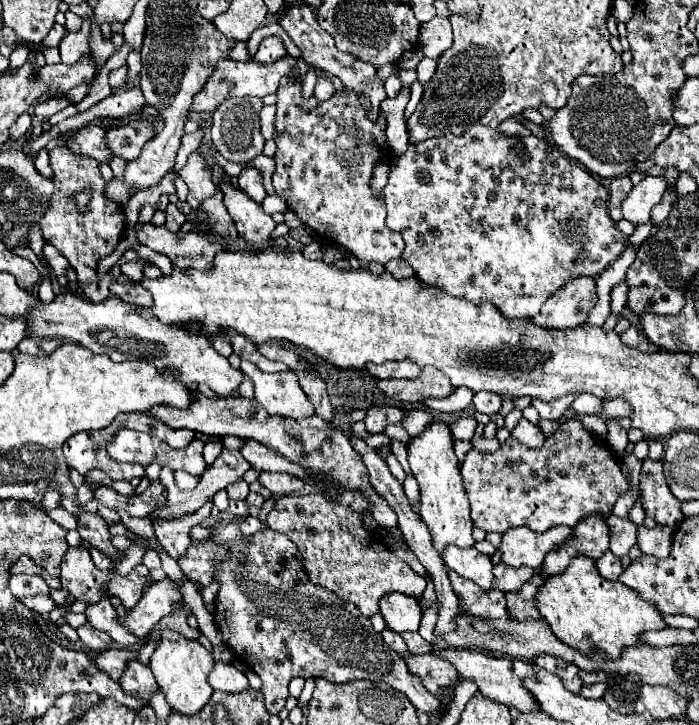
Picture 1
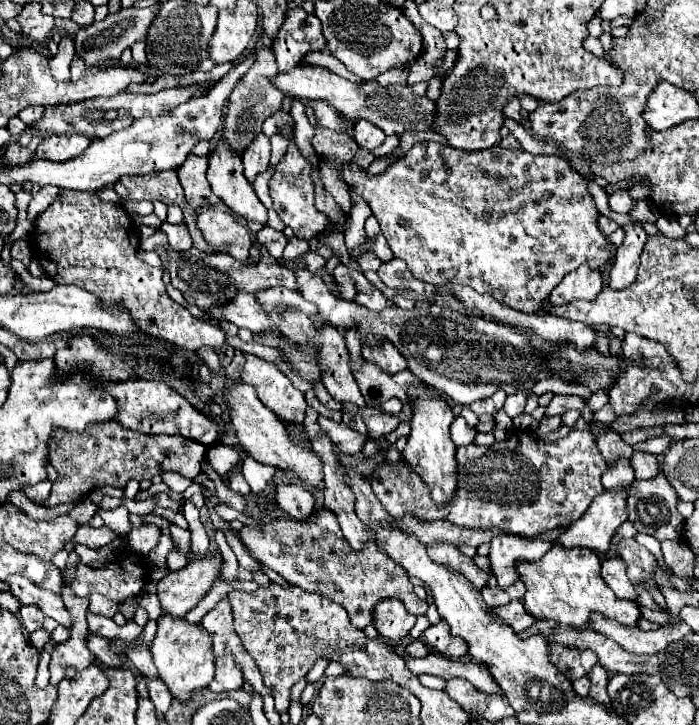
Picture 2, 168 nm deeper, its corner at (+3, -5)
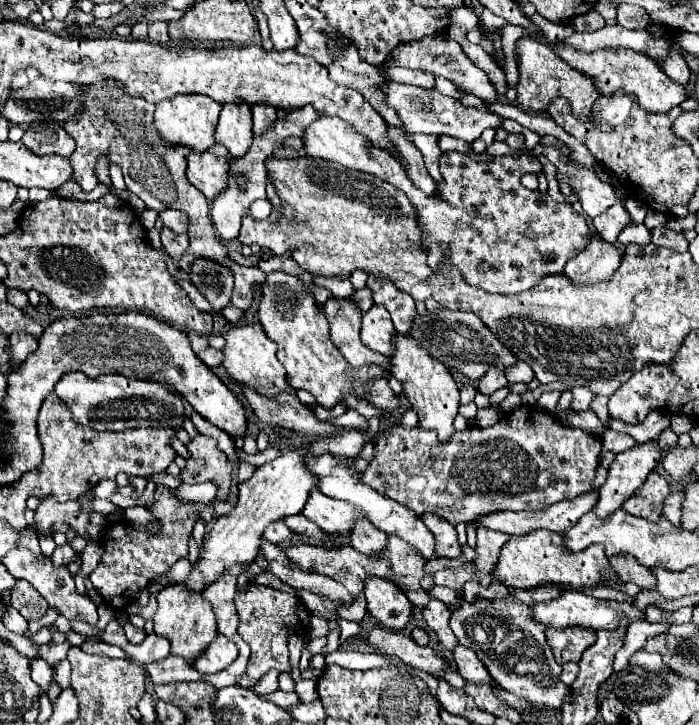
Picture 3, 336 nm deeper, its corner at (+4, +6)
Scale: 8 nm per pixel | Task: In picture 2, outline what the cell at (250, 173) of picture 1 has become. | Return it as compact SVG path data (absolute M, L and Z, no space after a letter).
M257 135L257 139L243 151L241 159L245 167L245 179L249 183L253 183L259 173L267 171L269 151L271 151L271 145L269 145L269 137L265 135Z

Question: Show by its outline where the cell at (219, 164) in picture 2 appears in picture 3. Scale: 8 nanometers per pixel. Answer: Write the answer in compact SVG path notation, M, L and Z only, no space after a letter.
M246 100L222 104L220 122L216 128L216 142L226 146L232 158L248 152L252 144L252 112Z

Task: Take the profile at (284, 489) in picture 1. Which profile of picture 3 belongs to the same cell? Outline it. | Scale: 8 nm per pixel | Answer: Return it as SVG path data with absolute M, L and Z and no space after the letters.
M320 490L310 492L302 514L332 536L350 536L354 522L358 518L366 518L364 512L360 512L360 508L356 508L354 504L328 498Z

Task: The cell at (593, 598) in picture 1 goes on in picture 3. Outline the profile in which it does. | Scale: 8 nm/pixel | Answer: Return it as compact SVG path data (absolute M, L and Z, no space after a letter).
M534 530L524 536L510 536L510 540L502 546L498 564L492 574L508 588L534 588L542 584L562 584L564 588L586 588L586 586L600 586L602 578L610 578L620 582L616 572L612 572L604 548L588 546L582 552L570 552L560 534L548 530Z

